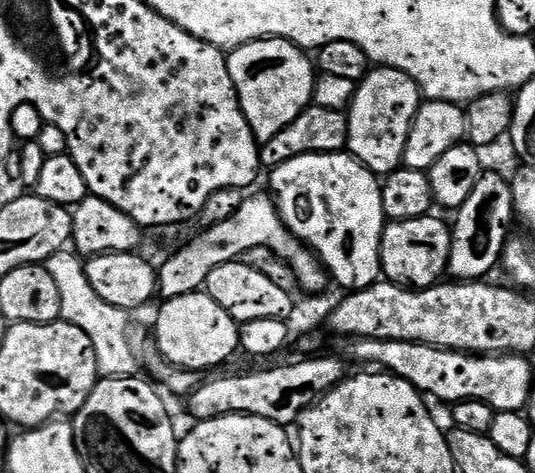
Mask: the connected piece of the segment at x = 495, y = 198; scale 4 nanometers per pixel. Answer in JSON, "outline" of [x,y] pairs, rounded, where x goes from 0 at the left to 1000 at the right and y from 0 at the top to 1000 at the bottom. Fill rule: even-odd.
{"outline":[[[920,357],[907,359],[905,372],[886,391],[886,408],[850,448],[852,471],[843,474],[845,516],[836,579],[852,594],[897,594],[936,562],[942,520],[950,516],[950,478],[964,455],[955,385],[940,378]]]}

